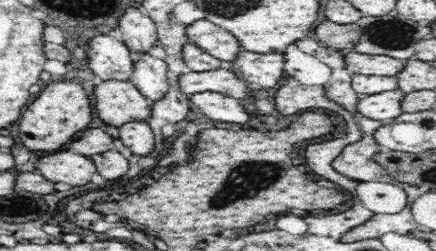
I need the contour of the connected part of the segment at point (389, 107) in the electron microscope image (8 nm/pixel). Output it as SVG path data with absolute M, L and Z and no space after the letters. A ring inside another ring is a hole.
M401 90L384 91L375 95L359 95L357 110L375 121L387 121L395 119L403 111L401 109L401 99L404 97Z

